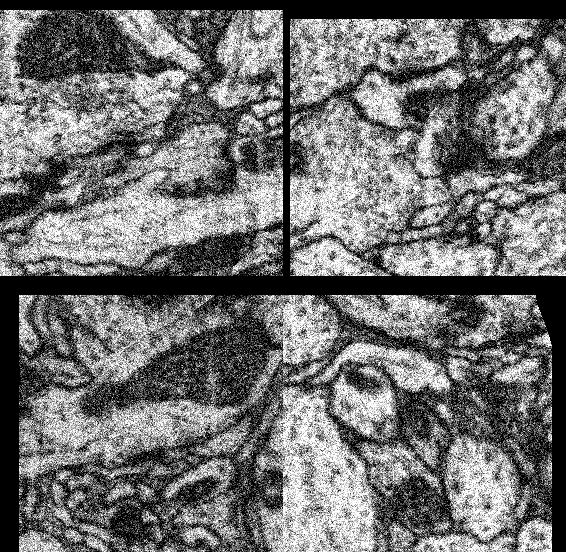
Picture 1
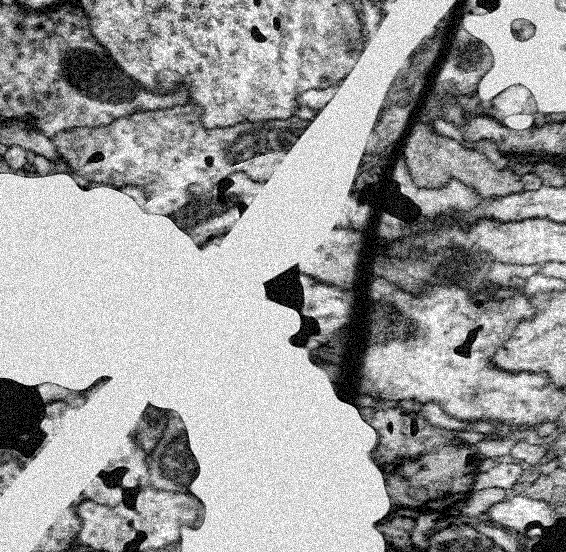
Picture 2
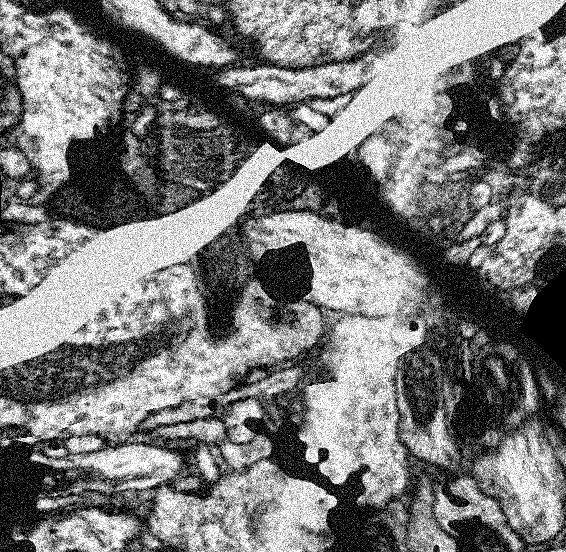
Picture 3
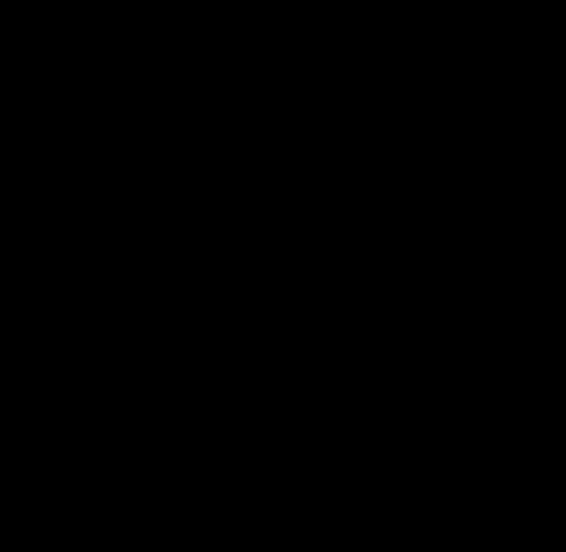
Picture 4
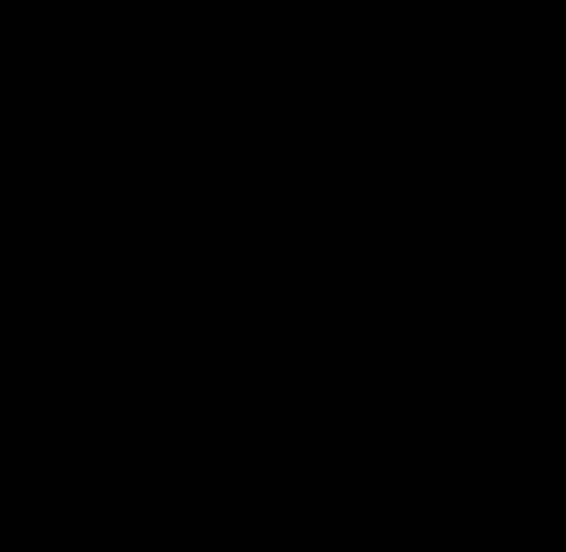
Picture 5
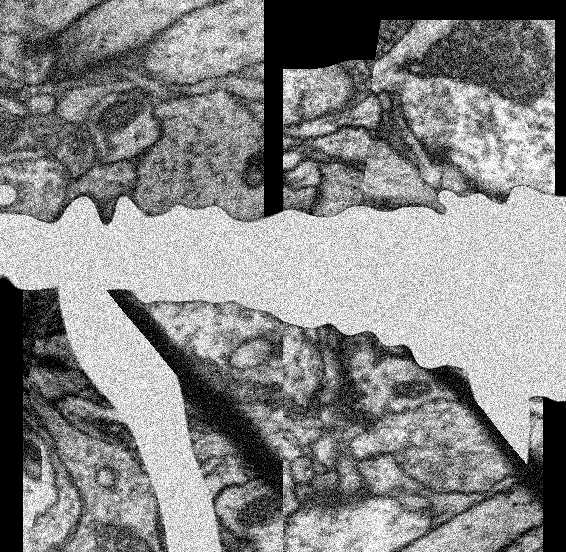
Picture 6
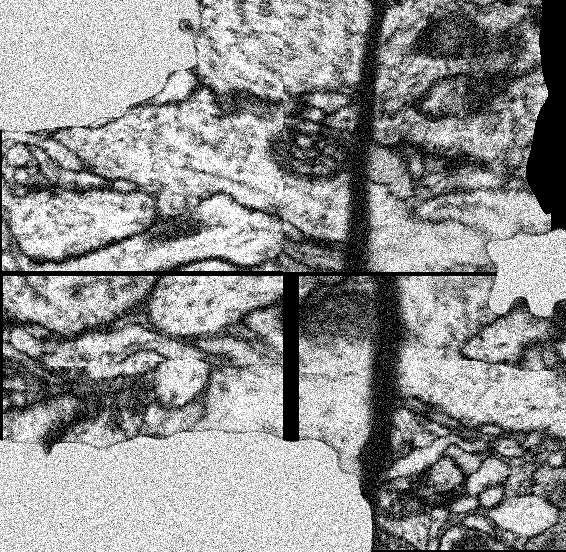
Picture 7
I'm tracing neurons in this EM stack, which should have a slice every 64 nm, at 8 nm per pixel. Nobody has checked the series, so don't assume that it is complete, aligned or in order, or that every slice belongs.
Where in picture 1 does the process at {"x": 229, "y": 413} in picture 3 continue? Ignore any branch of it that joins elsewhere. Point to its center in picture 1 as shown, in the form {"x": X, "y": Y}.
{"x": 226, "y": 443}

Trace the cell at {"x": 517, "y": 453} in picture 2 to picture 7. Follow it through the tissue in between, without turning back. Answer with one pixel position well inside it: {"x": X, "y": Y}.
{"x": 507, "y": 447}

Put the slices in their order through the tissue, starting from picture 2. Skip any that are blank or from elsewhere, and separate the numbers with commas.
2, 7, 1, 6, 3

